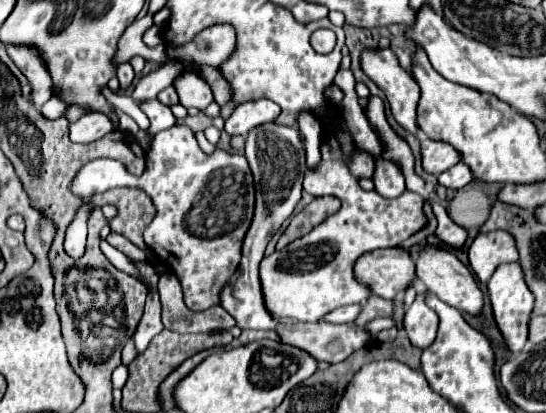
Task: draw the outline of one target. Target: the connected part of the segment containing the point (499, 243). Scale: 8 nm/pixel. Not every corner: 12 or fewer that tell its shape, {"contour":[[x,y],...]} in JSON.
{"contour":[[507,231],[481,233],[469,263],[481,283],[519,255]]}

